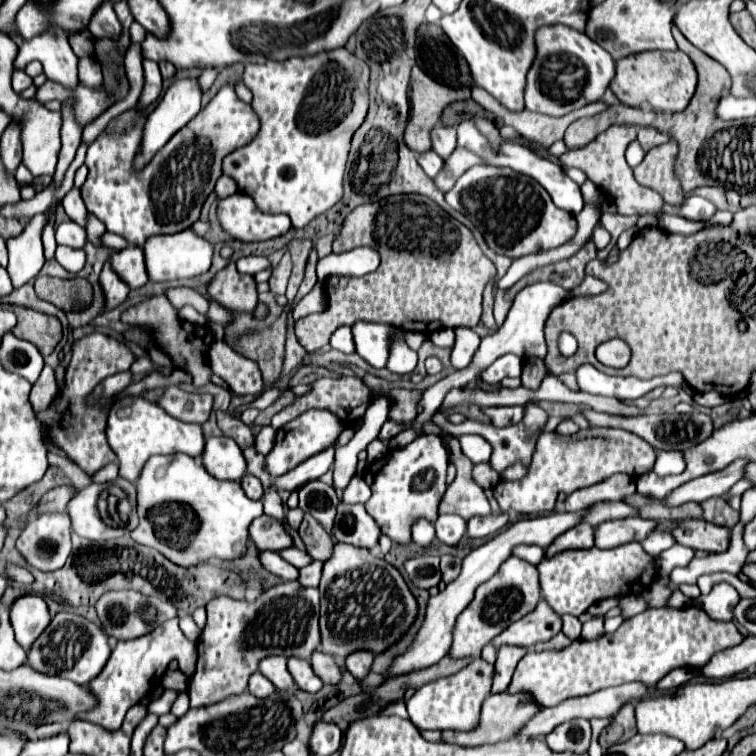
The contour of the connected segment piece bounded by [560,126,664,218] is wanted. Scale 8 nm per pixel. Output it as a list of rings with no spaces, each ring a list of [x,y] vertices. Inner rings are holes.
[[[610,126],[606,132],[602,132],[594,142],[590,142],[586,148],[580,150],[568,150],[560,160],[566,166],[580,168],[602,192],[610,196],[610,200],[618,206],[618,212],[624,216],[658,216],[660,208],[664,206],[664,200],[658,192],[644,188],[636,184],[633,169],[628,165],[625,151],[630,142],[637,137],[637,130],[633,126]]]

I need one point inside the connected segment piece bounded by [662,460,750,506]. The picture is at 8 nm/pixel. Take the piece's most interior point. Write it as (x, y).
(718, 483)

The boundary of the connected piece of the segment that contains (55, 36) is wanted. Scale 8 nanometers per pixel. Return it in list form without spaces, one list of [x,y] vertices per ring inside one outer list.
[[[50,24],[40,36],[20,44],[14,68],[24,70],[28,62],[38,60],[42,62],[48,80],[60,82],[66,88],[74,88],[78,84],[78,58],[68,44],[68,36],[70,30]]]

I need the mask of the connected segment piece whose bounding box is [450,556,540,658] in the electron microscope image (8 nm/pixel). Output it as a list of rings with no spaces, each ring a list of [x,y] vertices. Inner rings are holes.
[[[510,556],[488,582],[478,586],[474,600],[458,616],[450,656],[454,656],[454,658],[476,656],[494,636],[498,636],[502,630],[506,630],[512,622],[520,620],[528,612],[532,612],[534,606],[538,604],[538,600],[540,600],[540,584],[538,584],[536,566],[532,566],[526,560],[520,560],[516,556]]]

